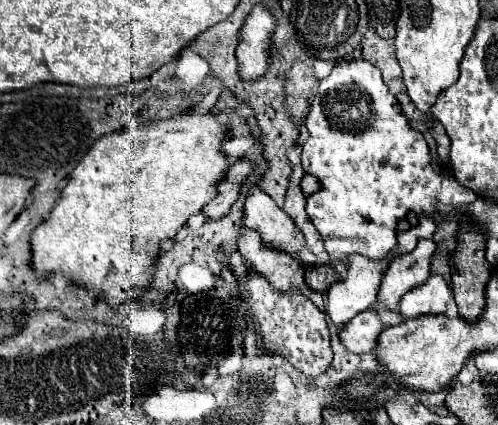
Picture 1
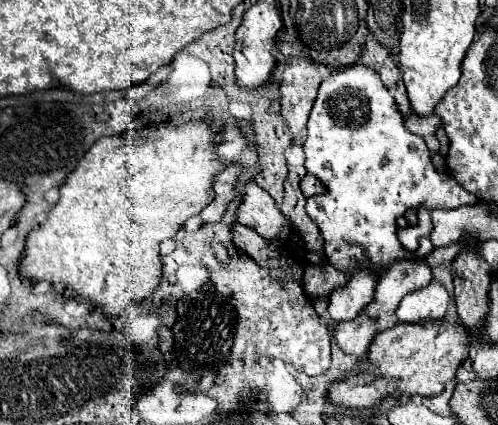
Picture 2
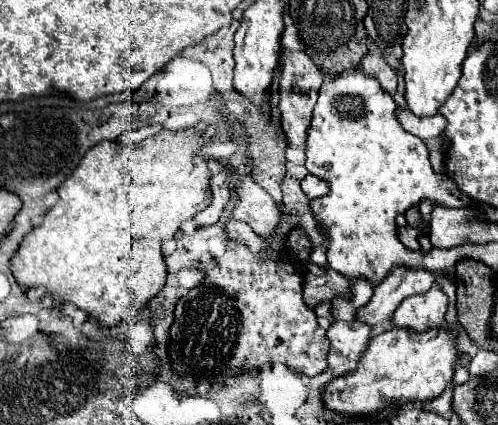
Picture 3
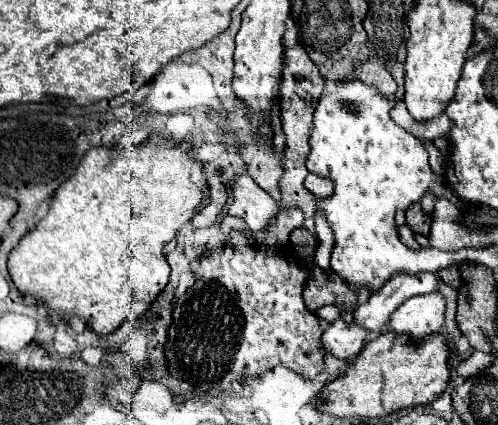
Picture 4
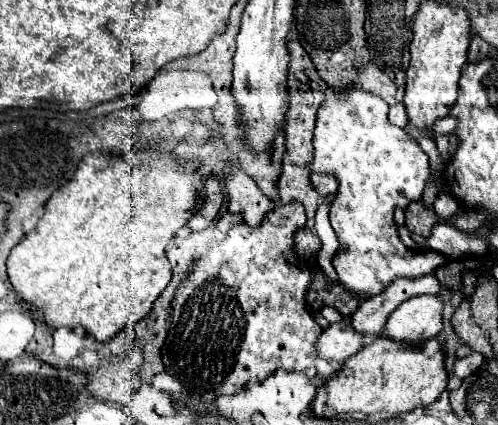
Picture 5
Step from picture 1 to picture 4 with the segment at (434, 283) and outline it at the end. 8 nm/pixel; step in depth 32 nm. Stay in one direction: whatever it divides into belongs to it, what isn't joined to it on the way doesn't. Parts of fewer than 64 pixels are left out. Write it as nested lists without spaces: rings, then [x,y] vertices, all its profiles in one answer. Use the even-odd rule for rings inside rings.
[[[440,292],[414,296],[400,304],[388,322],[388,332],[396,336],[408,336],[410,340],[422,340],[440,332],[444,324],[444,298]]]

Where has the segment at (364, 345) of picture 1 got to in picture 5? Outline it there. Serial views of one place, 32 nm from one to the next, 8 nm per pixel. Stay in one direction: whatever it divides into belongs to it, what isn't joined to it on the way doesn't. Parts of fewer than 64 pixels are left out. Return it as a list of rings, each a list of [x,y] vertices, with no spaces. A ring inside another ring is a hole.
[[[336,322],[330,324],[316,340],[316,354],[324,360],[344,362],[348,356],[360,350],[360,340],[362,338],[358,332],[354,332],[354,328],[350,328],[350,324]]]

